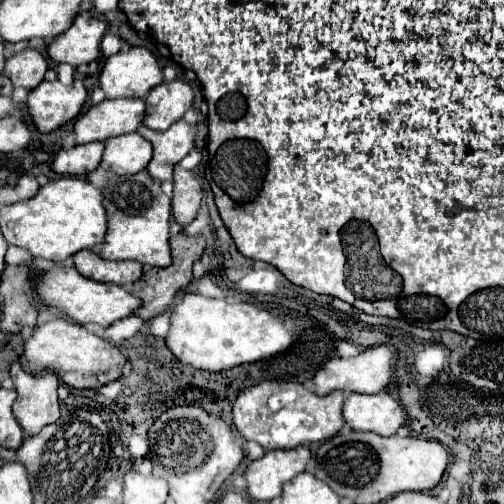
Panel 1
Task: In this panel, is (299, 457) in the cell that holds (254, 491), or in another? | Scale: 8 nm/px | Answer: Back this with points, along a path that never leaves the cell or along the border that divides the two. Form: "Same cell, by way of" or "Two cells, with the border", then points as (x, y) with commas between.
Same cell, by way of (253, 484)

